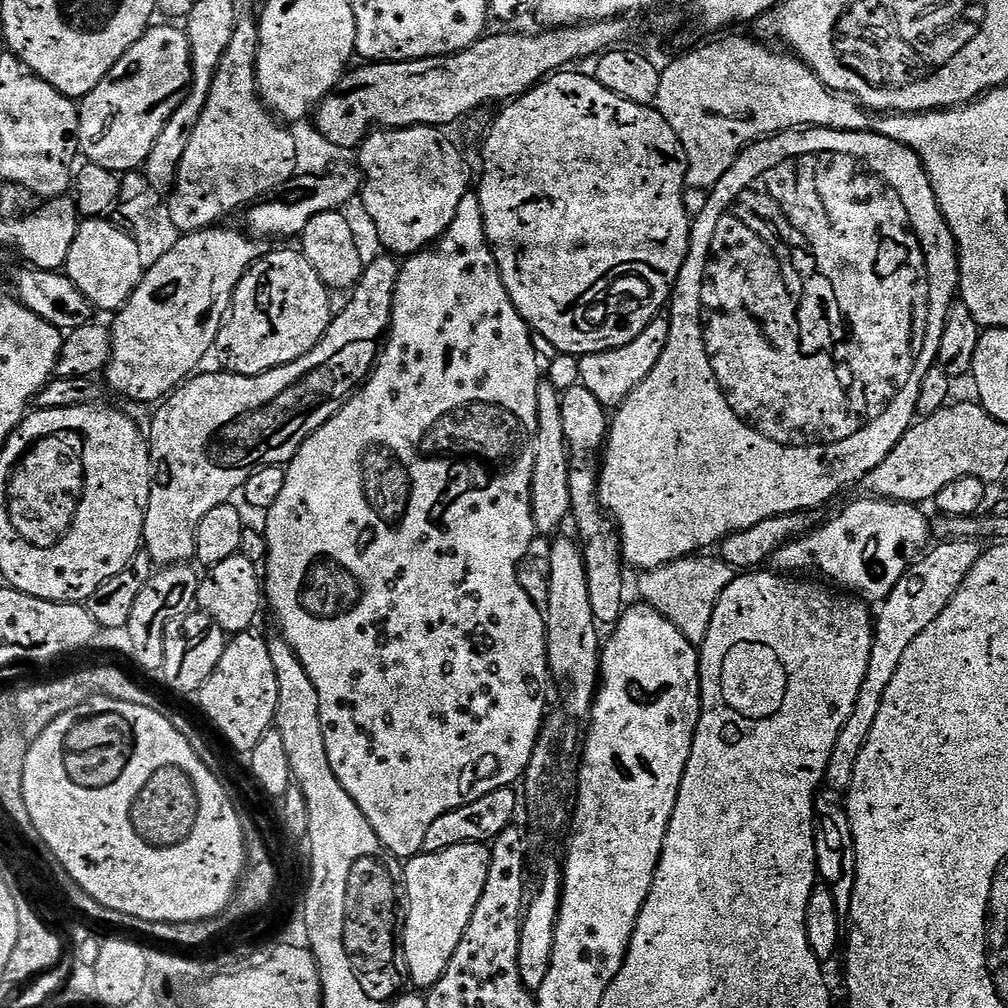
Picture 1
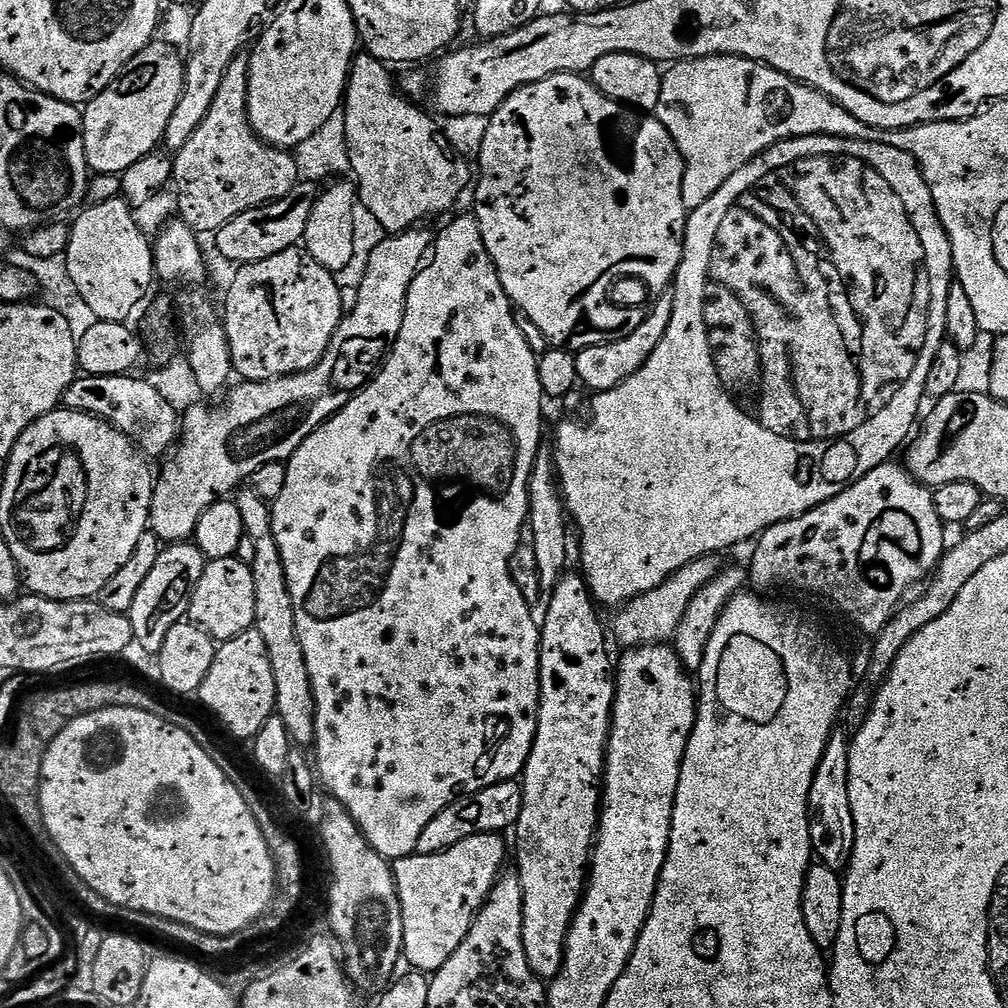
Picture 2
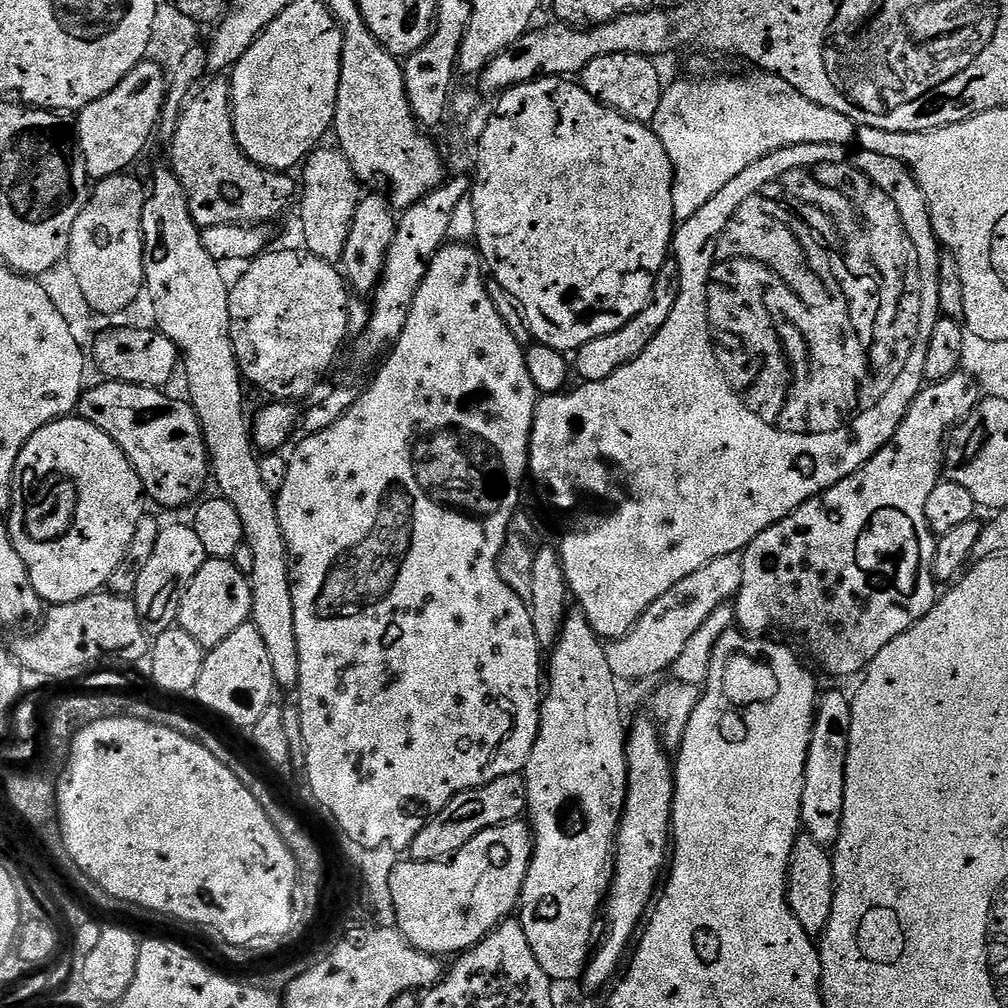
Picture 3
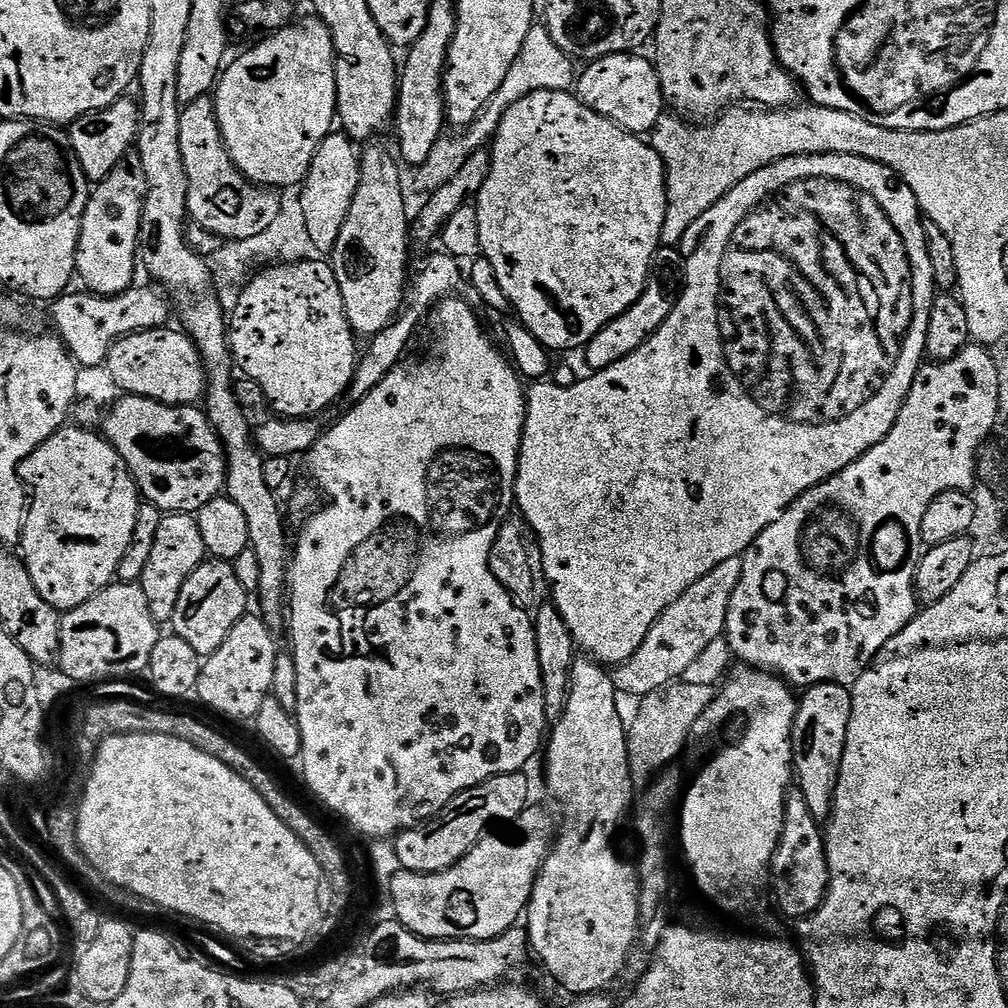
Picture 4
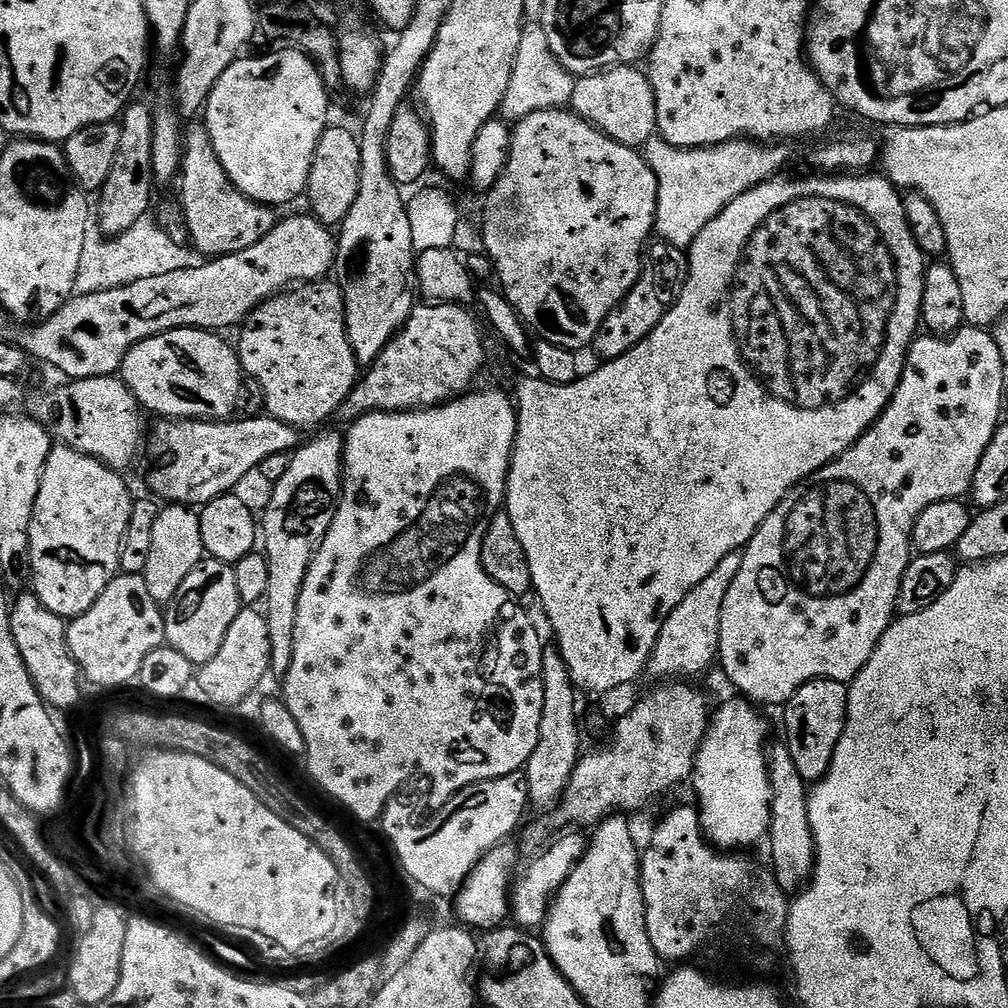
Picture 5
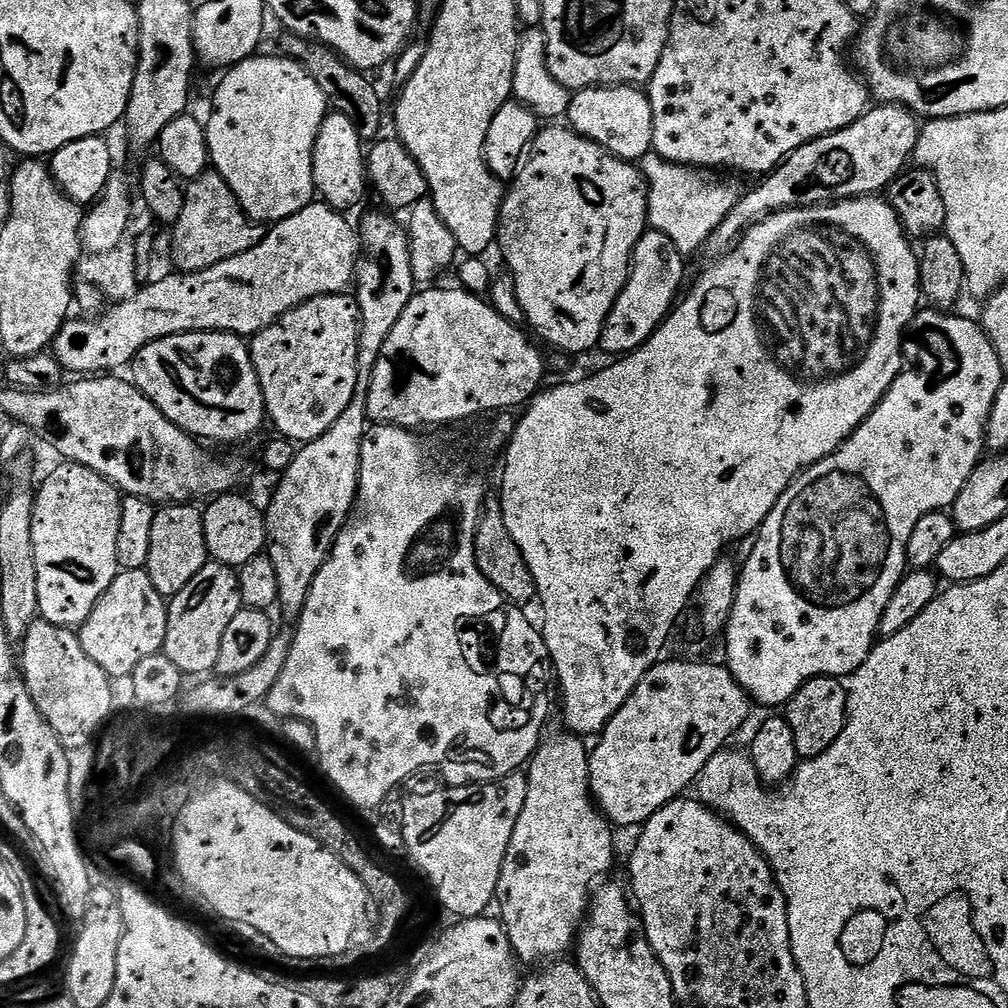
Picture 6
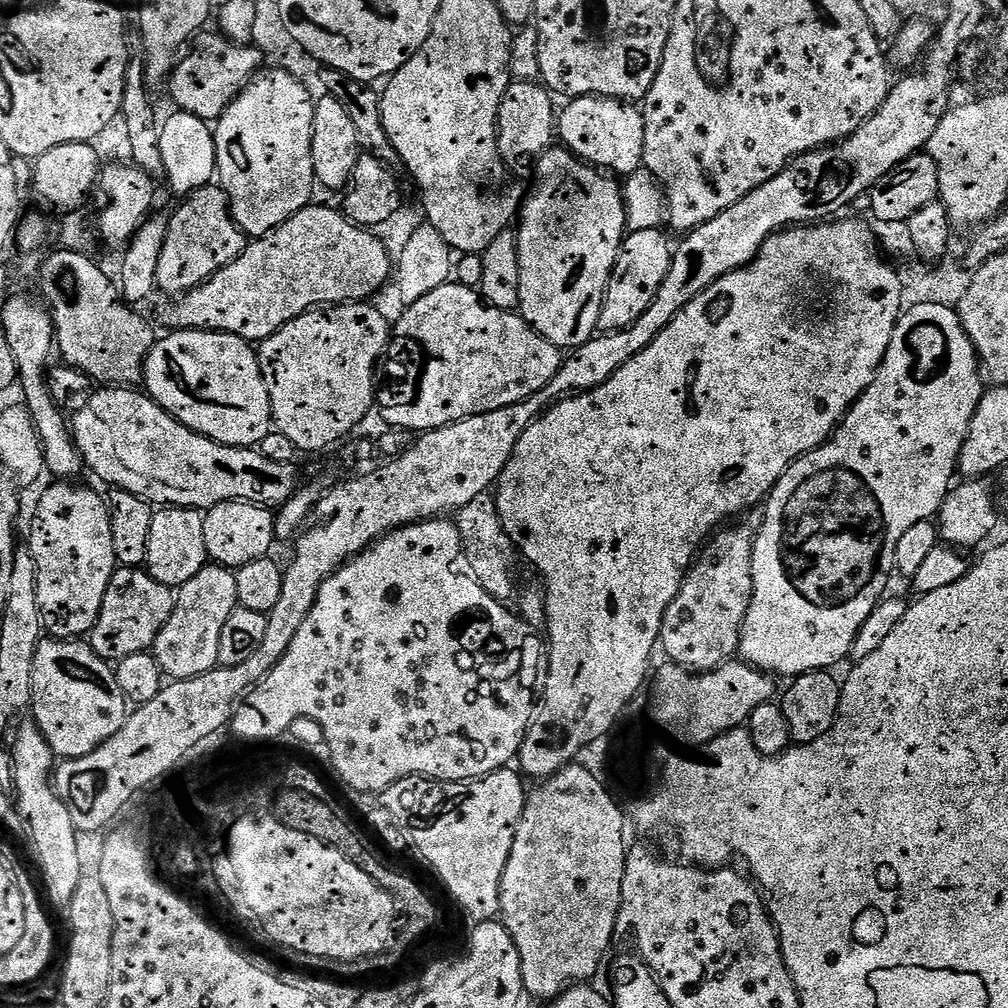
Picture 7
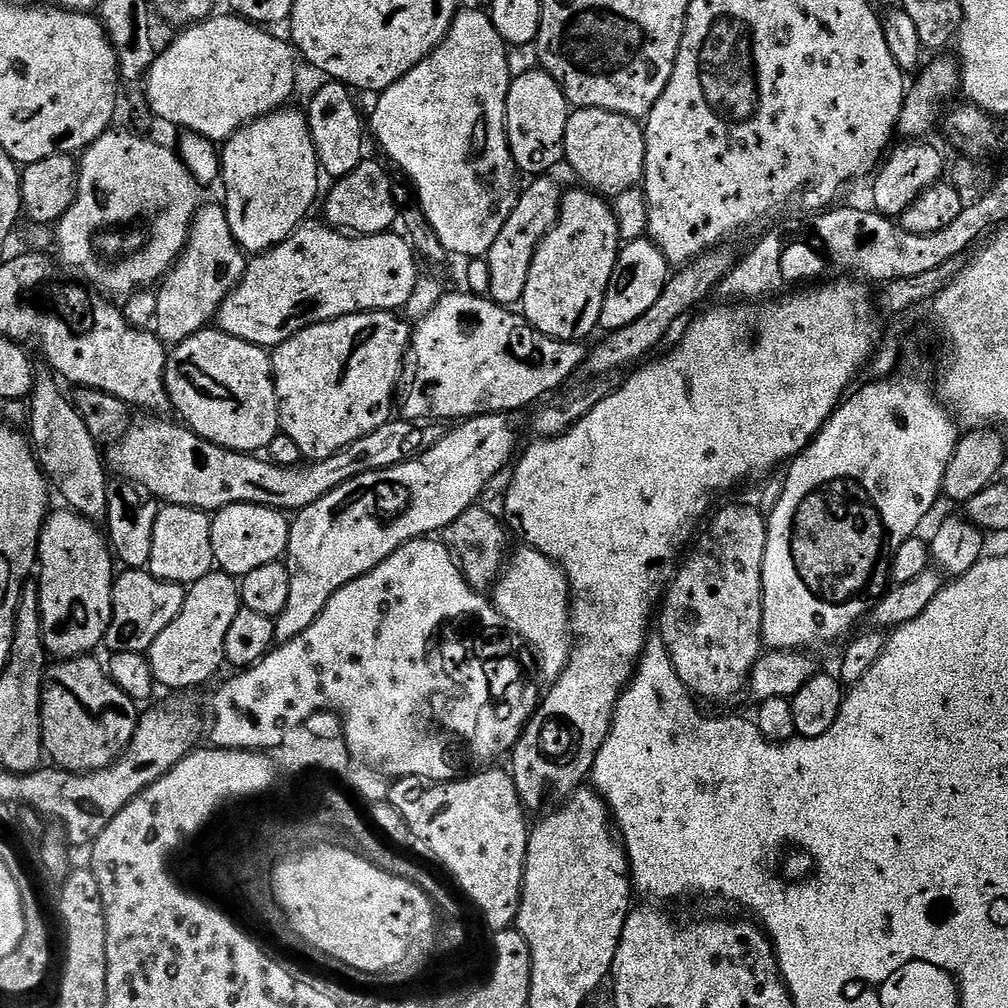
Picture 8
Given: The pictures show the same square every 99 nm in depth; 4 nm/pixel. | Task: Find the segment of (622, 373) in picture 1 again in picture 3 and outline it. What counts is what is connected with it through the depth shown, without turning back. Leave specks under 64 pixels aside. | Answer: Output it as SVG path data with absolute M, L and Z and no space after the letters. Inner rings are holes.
M669 258L662 266L662 270L658 270L652 300L646 306L646 310L642 310L642 314L630 318L630 322L626 322L622 330L614 330L614 334L594 338L594 342L586 342L586 346L576 349L574 353L575 375L577 372L581 376L579 379L584 382L598 382L610 378L614 370L634 362L634 358L638 358L638 354L642 354L642 350L646 350L646 346L650 346L650 342L658 338L658 330L666 326L666 318L670 318L670 310L674 310L674 302L678 302L679 297L680 264L675 258Z

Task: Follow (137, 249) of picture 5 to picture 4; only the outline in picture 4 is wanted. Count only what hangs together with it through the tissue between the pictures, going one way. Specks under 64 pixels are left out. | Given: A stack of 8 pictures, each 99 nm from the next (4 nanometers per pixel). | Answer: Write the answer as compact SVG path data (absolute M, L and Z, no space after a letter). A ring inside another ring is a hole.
M292 192L281 199L279 212L269 229L256 234L251 238L227 241L212 254L205 257L207 268L211 270L214 278L226 276L234 280L243 281L249 275L251 264L256 262L296 263L300 260L317 260L319 252L316 251L310 234L306 231L306 218L303 216L303 207L299 193Z

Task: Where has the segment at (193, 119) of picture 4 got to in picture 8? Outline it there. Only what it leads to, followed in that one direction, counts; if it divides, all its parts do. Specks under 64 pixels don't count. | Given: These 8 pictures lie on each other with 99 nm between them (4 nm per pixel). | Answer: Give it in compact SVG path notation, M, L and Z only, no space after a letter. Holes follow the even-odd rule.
M201 203L188 228L188 239L180 249L176 263L169 267L167 276L159 281L155 293L156 339L165 346L175 346L204 331L213 323L216 313L220 311L220 304L236 289L247 268L246 253L230 230L230 222L223 207L219 203Z

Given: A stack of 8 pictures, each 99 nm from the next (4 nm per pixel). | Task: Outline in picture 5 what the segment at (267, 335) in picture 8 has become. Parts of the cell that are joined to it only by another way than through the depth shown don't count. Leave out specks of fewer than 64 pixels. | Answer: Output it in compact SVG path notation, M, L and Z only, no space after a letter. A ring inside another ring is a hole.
M311 214L292 216L289 220L281 219L270 230L270 234L266 234L266 238L254 246L229 256L215 257L201 268L175 270L174 273L162 274L160 277L144 277L133 284L105 292L73 295L52 316L31 326L20 326L15 339L33 361L41 360L57 368L69 381L115 376L130 349L146 338L175 328L235 329L243 325L259 304L266 303L273 296L305 282L325 279L329 275L328 271L333 271L336 262L336 242L333 229Z

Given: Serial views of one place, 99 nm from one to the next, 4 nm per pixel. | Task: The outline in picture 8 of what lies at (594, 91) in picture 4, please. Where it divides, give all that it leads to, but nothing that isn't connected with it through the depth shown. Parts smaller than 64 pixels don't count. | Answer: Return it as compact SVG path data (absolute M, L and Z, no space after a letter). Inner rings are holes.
M578 108L569 115L566 122L566 134L564 135L564 160L566 164L576 171L576 176L581 180L585 189L591 190L604 198L615 198L621 196L626 190L637 187L644 178L644 163L646 162L646 142L644 141L644 129L641 121L632 120L629 116L622 114L614 114L610 110L602 110L601 108Z

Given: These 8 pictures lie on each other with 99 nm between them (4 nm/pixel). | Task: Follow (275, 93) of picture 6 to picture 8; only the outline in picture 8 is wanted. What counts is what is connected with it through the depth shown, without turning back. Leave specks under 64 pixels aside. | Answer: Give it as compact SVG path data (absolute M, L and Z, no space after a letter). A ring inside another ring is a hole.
M285 106L259 120L251 121L222 144L222 185L224 200L222 207L228 216L230 230L241 248L248 254L268 251L275 244L281 244L293 230L305 223L312 203L321 195L322 169L316 157L312 132L308 129L308 118L303 111L295 112L292 106Z

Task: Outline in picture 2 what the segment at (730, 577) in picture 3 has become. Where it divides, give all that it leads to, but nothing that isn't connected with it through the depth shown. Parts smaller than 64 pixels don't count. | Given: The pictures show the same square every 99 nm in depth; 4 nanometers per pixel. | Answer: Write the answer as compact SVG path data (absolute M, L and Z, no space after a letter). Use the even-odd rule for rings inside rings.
M719 553L704 555L695 559L694 562L687 563L682 569L655 587L654 590L647 591L646 594L635 596L623 605L614 622L614 636L623 649L644 647L647 644L660 644L671 641L676 630L694 596L701 588L712 581L717 575L722 573L724 563L723 557Z

